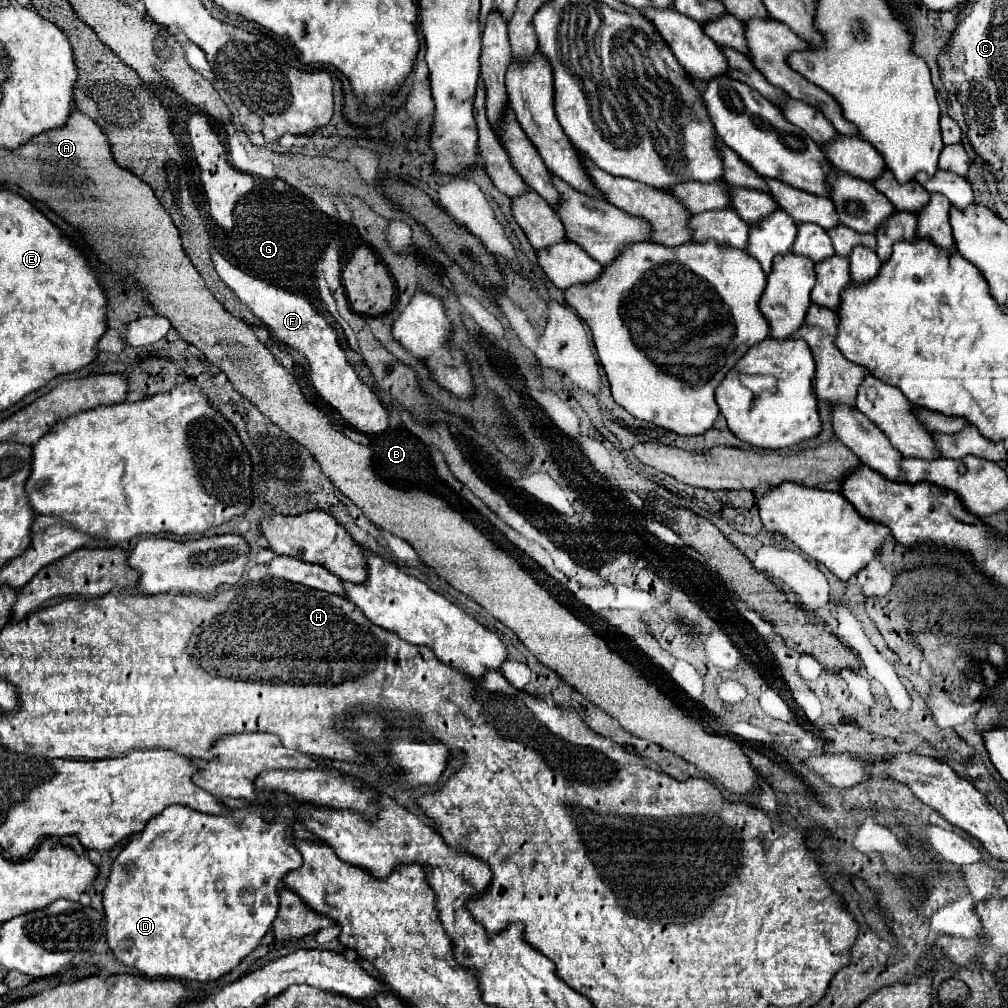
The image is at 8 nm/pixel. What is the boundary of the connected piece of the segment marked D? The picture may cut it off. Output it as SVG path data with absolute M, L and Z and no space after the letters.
M254 804L252 808L244 810L232 810L230 814L200 814L192 808L184 806L170 806L158 816L154 816L140 834L132 836L124 850L118 854L110 868L108 884L102 892L102 904L104 904L104 914L106 914L106 940L108 946L118 962L124 966L140 970L148 978L180 978L180 980L192 980L192 982L210 982L218 980L220 976L228 974L232 968L240 964L242 958L246 958L262 940L262 936L268 932L272 920L276 918L278 912L278 890L282 886L284 874L296 870L302 864L302 856L294 846L294 836L292 836L292 822L296 820L296 812L288 806L276 808L276 820L266 822L262 818L262 804Z

